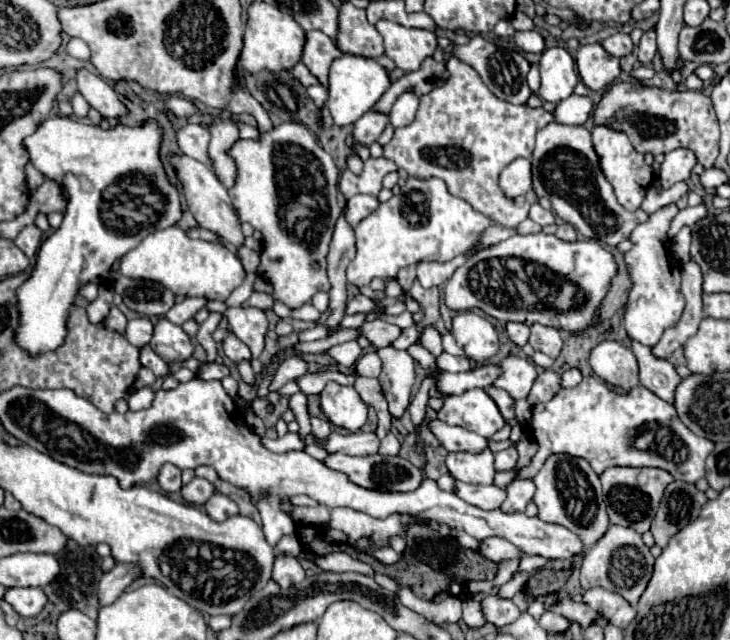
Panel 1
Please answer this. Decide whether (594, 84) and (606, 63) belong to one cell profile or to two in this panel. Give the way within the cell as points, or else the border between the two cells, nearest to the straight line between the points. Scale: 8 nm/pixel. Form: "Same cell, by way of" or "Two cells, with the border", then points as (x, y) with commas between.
Same cell, by way of (601, 76)

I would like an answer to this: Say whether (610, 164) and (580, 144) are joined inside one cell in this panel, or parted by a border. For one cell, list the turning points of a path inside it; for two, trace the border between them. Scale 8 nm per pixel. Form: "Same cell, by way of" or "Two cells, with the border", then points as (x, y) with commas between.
Two cells, with the border (592, 132), (592, 143), (600, 160), (600, 171), (603, 171), (607, 180), (612, 184), (619, 204), (630, 211), (640, 209)

